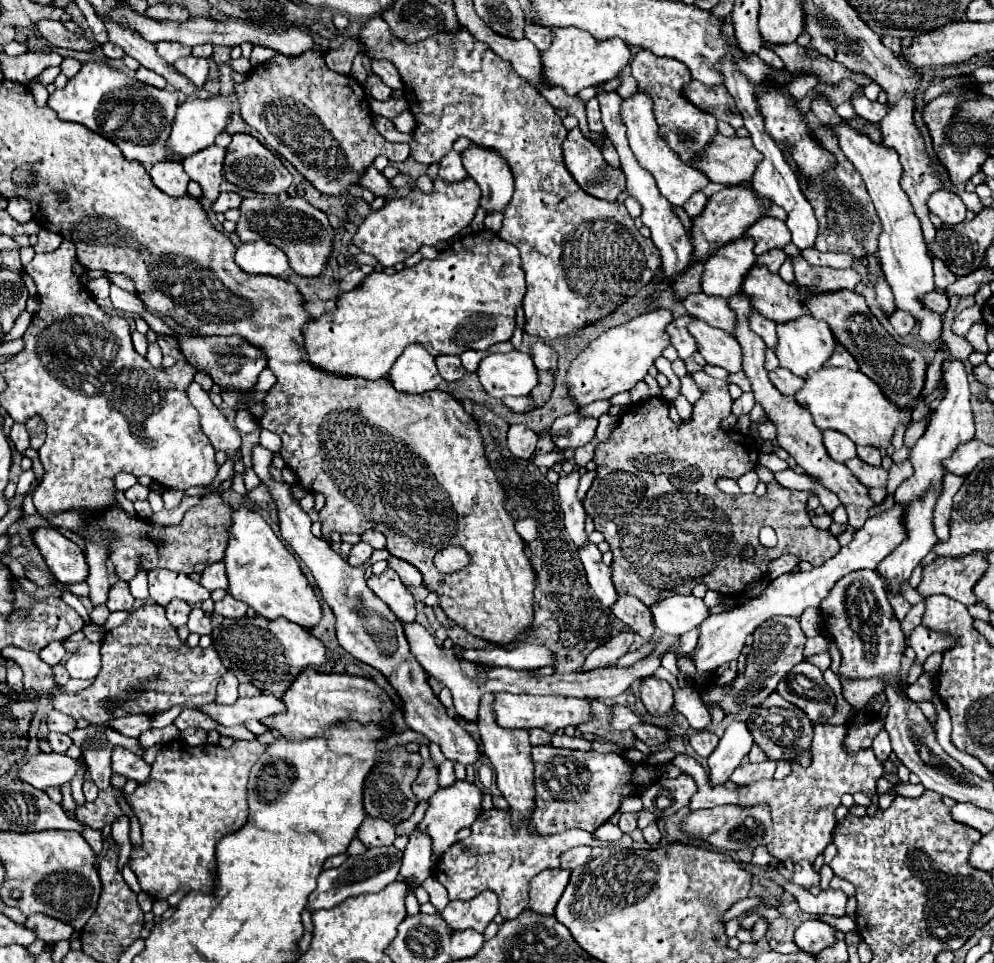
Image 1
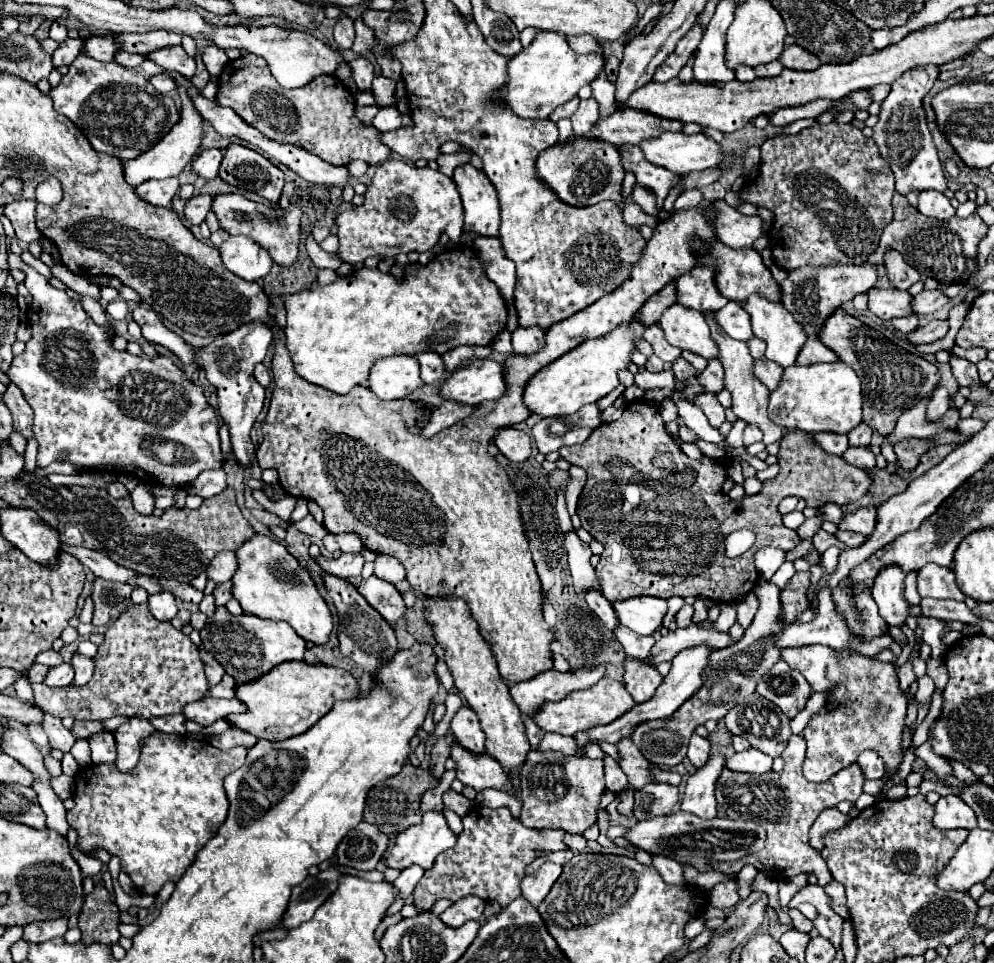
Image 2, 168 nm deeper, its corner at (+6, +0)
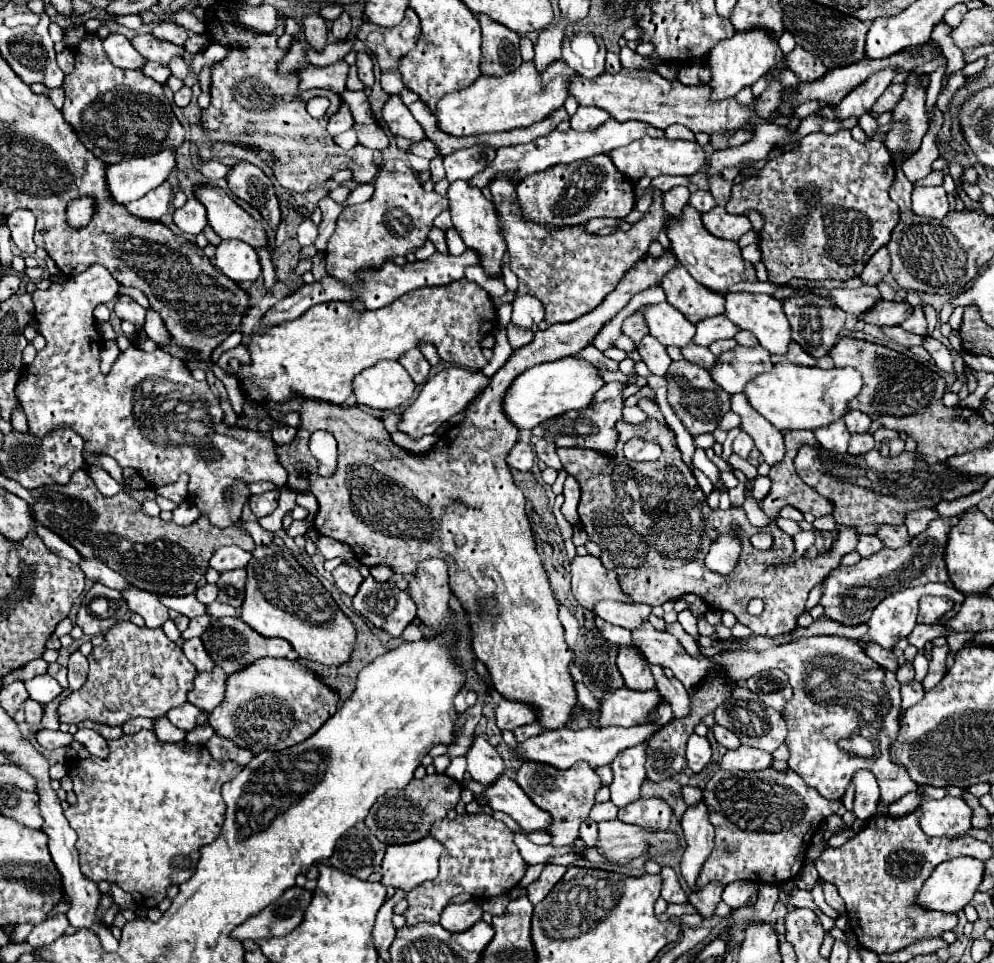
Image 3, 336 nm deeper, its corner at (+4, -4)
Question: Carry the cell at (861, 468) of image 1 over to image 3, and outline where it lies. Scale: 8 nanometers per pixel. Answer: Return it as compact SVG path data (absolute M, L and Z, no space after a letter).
M855 434L849 442L849 454L851 456L863 456L867 452L871 452L875 448L875 442L873 442L873 436L871 434Z

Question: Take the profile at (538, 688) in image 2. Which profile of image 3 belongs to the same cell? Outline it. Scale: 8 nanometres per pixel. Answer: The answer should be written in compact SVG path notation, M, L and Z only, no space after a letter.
M503 698L497 706L497 726L501 730L515 730L523 724L531 724L531 722L537 722L537 708L527 704L527 702L513 702L513 700L507 700Z

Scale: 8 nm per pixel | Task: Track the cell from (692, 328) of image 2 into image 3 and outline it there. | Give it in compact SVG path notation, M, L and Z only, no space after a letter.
M661 302L647 306L645 320L649 324L649 334L655 336L665 346L683 348L693 344L695 324L683 320L683 314L677 308L671 308L671 304Z

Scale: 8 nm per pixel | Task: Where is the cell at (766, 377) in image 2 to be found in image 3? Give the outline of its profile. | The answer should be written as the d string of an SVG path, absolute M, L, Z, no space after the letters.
M737 346L733 352L725 352L723 356L719 356L719 362L711 370L711 376L725 392L735 394L743 392L749 380L763 372L769 372L771 368L771 354L765 348Z

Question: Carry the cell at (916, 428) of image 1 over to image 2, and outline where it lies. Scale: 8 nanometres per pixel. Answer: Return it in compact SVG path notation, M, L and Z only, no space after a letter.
M939 386L927 406L927 420L929 422L937 422L943 418L943 414L949 410L949 392L947 388Z

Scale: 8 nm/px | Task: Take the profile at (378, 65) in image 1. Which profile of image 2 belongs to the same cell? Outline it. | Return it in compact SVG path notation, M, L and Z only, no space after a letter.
M377 76L373 80L371 92L375 96L375 102L379 108L387 108L387 106L395 106L397 98L395 98L395 80L389 80L385 76Z

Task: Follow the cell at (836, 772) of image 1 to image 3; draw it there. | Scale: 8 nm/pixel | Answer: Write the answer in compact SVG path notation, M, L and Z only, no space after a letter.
M719 768L711 780L707 782L703 790L705 804L711 812L711 824L715 826L715 848L721 848L723 844L735 846L737 850L713 850L711 856L705 860L701 872L699 872L699 886L707 886L709 882L721 882L723 886L735 882L735 880L751 880L751 882L763 882L763 884L783 884L789 882L799 874L805 860L805 850L809 848L811 836L817 832L817 828L823 824L823 820L829 814L835 814L843 800L827 800L815 792L815 788L803 784L803 778L791 768L787 770L761 770L761 772L729 772Z

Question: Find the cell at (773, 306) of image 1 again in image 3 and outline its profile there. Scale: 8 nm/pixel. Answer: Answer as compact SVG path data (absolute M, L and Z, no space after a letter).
M683 208L681 212L681 222L679 224L669 224L667 226L667 236L671 240L671 248L681 262L689 270L689 274L703 286L707 286L713 292L727 294L727 288L739 282L757 282L755 266L741 256L741 248L737 242L731 240L719 240L717 236L711 236L701 222L701 214L695 208Z

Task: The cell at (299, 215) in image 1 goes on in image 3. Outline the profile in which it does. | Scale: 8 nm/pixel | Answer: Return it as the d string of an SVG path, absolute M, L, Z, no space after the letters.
M199 186L195 188L195 196L207 208L209 226L223 240L237 238L253 248L267 248L269 238L261 222L245 212L233 198L229 198L225 190L215 186Z

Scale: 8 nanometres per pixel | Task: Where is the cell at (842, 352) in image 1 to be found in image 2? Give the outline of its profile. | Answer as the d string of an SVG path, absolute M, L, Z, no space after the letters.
M809 338L797 356L797 364L809 366L817 362L837 362L837 356L833 356L833 352L829 352L829 348L825 348L819 338Z

